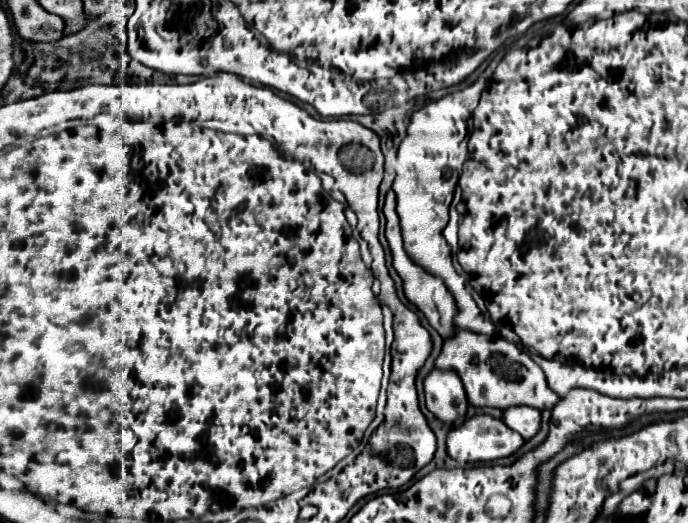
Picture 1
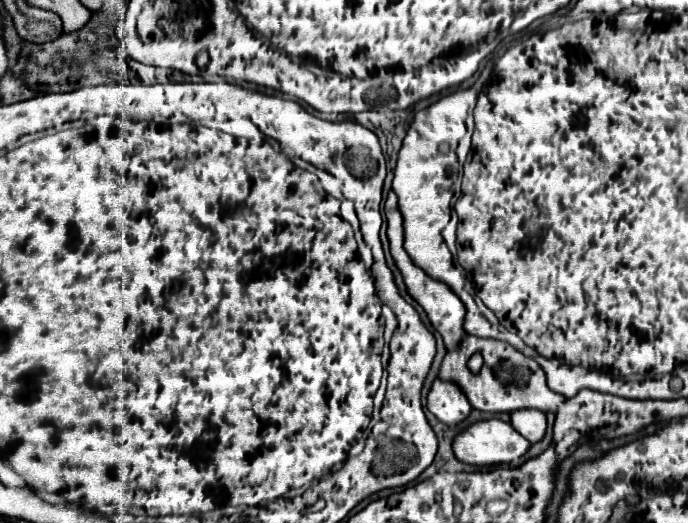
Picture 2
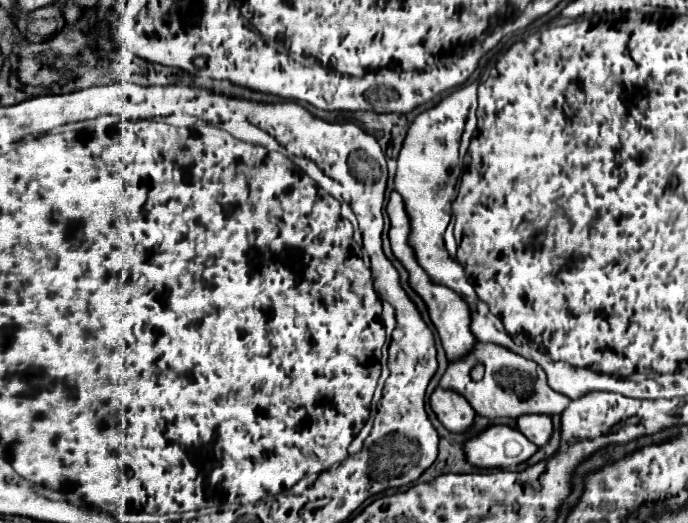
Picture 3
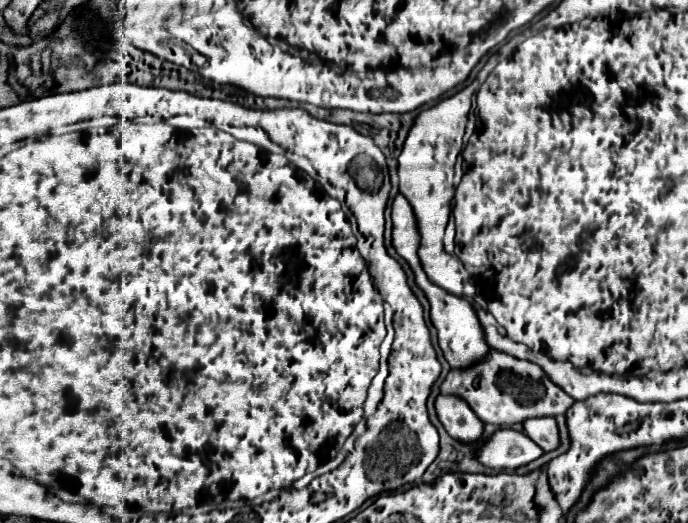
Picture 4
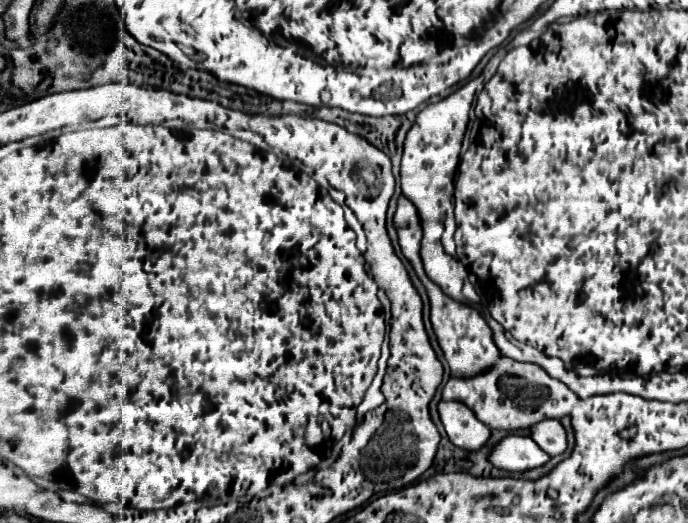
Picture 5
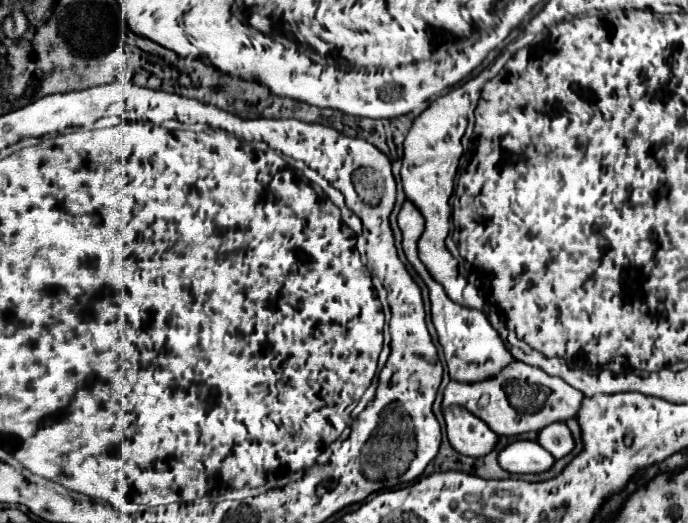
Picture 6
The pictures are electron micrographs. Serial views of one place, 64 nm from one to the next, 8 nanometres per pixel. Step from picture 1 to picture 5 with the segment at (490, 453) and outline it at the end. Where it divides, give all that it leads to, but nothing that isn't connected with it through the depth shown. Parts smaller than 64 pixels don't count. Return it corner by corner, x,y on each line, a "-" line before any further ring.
508,436
490,454
490,462
506,472
526,472
544,466
550,456
532,440
524,436

